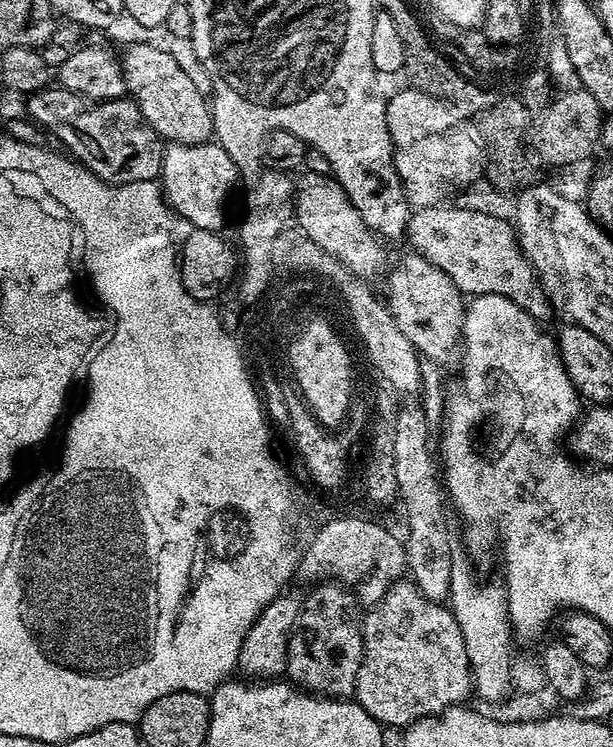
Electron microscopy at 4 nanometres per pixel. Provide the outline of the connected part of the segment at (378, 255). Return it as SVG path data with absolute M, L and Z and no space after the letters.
M305 171L303 175L298 180L294 197L294 220L296 224L300 223L299 231L318 246L322 246L326 254L345 264L355 276L367 282L374 281L380 271L385 271L381 241L368 229L366 222L362 222L362 214L354 210L350 198L335 178L310 171Z

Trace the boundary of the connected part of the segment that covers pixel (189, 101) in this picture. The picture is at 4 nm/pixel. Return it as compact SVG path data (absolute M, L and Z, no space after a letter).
M132 44L119 57L120 68L124 71L124 86L127 95L144 115L144 121L160 135L161 141L173 144L207 144L213 139L212 110L209 101L204 101L201 85L190 82L190 77L174 62L167 47L155 48L152 44Z

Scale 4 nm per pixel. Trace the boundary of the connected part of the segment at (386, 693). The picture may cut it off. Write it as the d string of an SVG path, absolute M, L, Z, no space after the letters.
M401 578L392 584L390 590L386 590L383 598L367 609L362 620L362 627L364 630L364 657L362 658L362 666L358 670L354 700L355 703L361 704L381 726L393 724L391 726L393 729L403 730L409 724L413 724L415 720L421 720L427 716L439 716L447 708L453 708L456 704L464 704L467 701L467 696L471 697L473 695L470 662L467 661L466 645L463 642L462 631L458 628L458 622L455 621L454 614L443 603L427 600L418 590L418 586L412 583L411 579Z

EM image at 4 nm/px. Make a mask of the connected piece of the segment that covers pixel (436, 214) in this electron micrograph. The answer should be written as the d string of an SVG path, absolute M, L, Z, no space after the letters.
M436 205L411 213L405 233L411 249L442 270L463 295L505 297L537 322L544 322L550 313L548 295L521 252L513 223L463 206L448 207L452 206Z

